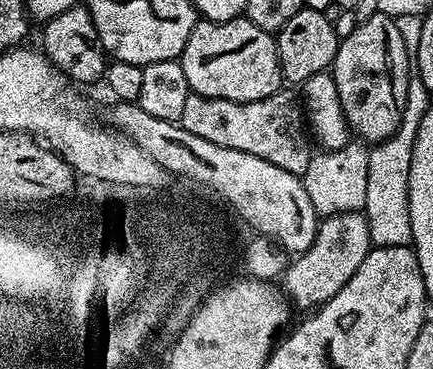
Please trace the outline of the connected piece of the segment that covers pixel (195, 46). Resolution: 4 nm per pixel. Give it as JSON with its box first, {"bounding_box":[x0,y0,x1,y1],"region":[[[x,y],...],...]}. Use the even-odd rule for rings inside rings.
{"bounding_box":[180,16,282,102],"region":[[[242,16],[230,22],[198,21],[180,59],[192,93],[219,100],[254,102],[269,98],[282,89],[277,40],[270,31],[251,24]]]}

